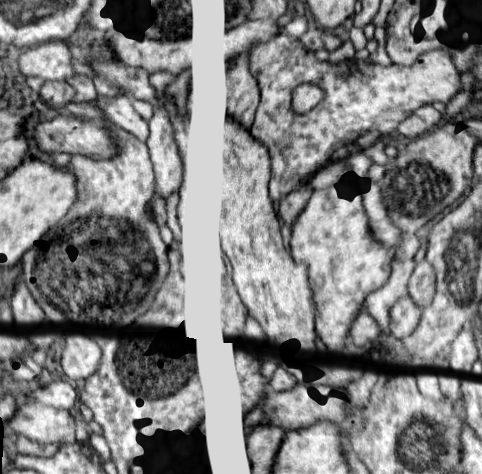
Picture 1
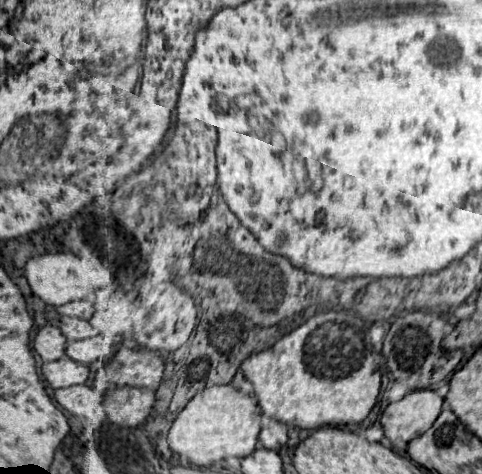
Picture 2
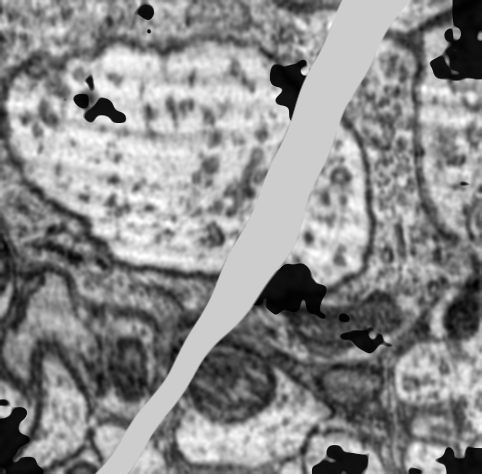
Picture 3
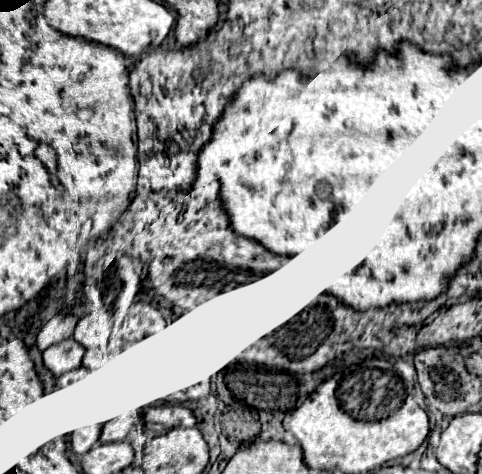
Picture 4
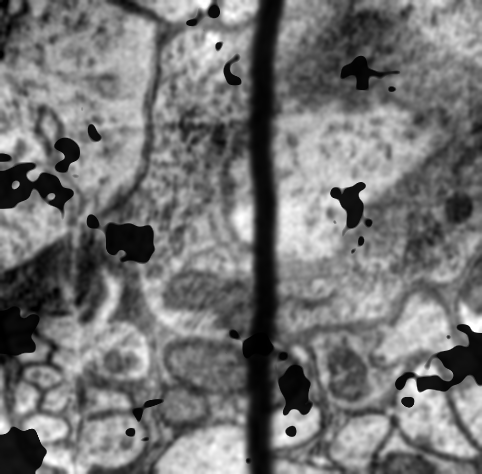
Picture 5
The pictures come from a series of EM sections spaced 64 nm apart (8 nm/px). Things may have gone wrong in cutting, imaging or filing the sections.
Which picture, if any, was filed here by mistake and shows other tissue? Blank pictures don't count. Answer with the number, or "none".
1

